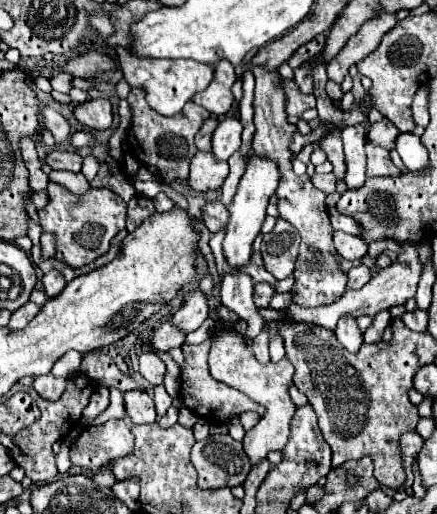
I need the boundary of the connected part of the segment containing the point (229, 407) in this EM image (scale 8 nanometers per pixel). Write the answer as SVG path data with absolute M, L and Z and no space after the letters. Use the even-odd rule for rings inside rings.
M208 341L200 343L200 345L182 345L182 351L184 351L184 367L182 367L182 387L180 387L180 395L182 395L182 403L202 415L206 421L210 423L226 423L232 415L240 415L244 411L254 411L258 415L264 415L264 407L254 403L250 397L246 397L244 393L240 393L238 389L230 387L230 385L224 385L220 381L216 381L210 371L208 371Z

